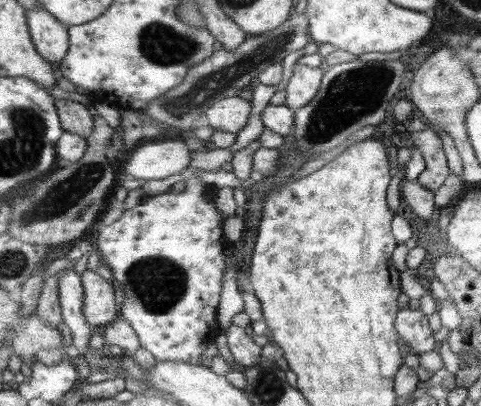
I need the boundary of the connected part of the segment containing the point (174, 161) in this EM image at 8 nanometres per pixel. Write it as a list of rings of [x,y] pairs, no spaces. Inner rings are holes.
[[[182,140],[144,144],[124,152],[124,168],[140,180],[162,180],[186,172],[192,158]]]

